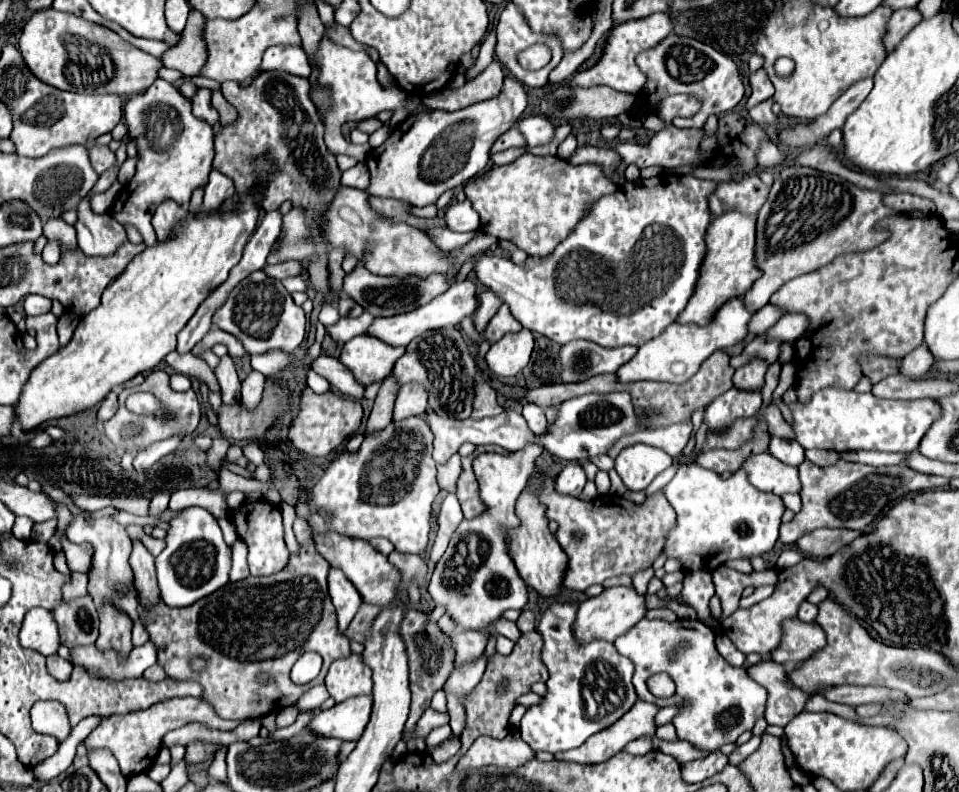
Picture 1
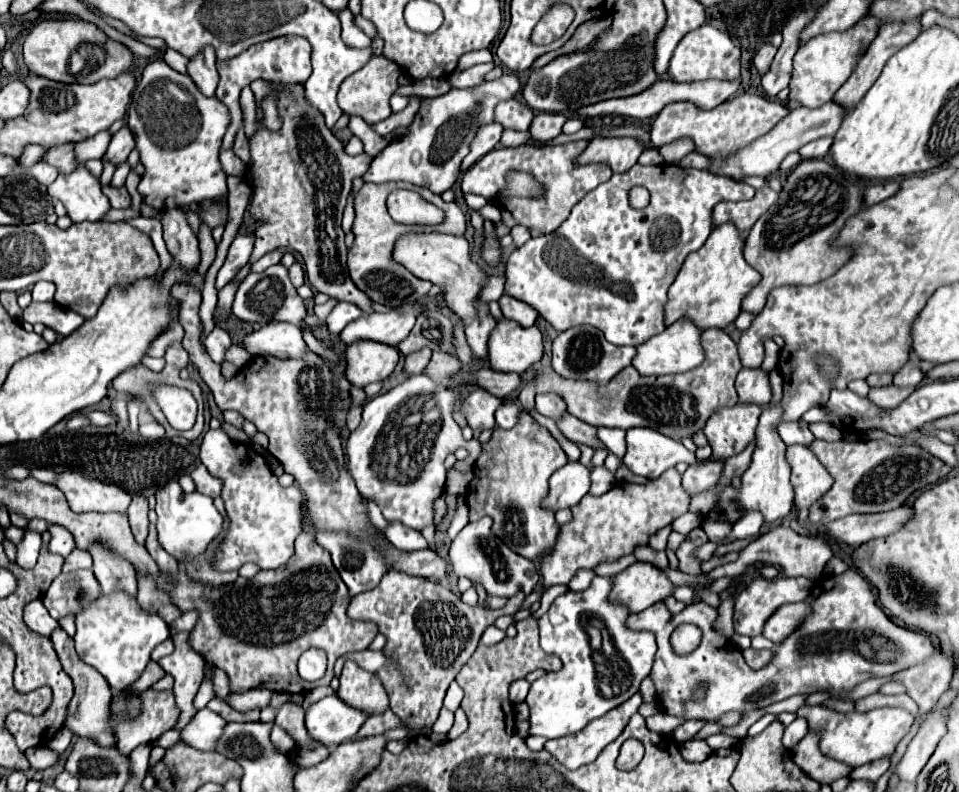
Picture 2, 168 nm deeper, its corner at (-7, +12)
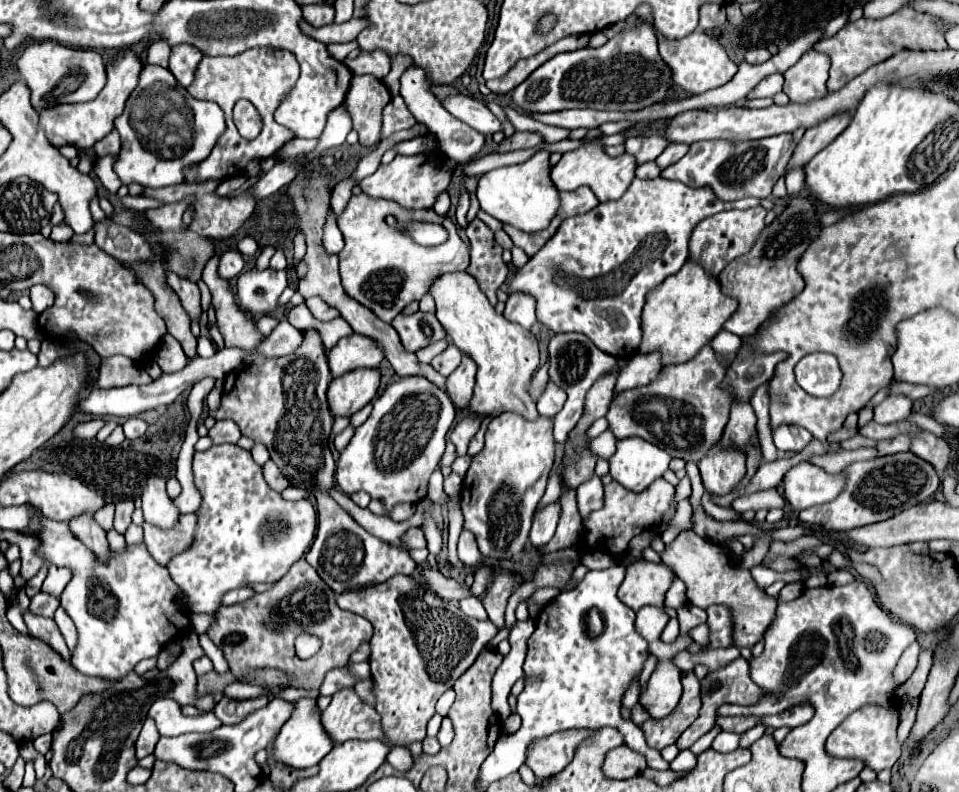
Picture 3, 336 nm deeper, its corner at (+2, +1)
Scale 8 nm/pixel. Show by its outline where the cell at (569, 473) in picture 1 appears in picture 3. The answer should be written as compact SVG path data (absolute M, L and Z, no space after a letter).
M551 502L551 504L547 504L547 506L543 506L535 512L533 528L531 528L531 534L529 534L529 540L531 540L533 546L539 548L553 538L559 516L561 516L561 504L559 502Z

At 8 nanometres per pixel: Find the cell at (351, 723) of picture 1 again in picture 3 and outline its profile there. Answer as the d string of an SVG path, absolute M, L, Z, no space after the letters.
M299 698L293 702L293 716L283 724L277 740L275 740L275 756L279 762L289 764L293 768L307 768L319 764L321 758L335 746L333 738L325 732L321 724L321 712L317 710L315 698Z

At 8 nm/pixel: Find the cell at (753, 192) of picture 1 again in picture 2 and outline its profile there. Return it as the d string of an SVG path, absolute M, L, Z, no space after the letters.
M766 185L764 189L758 189L756 197L750 201L718 203L712 209L712 223L714 223L714 227L718 227L722 223L734 223L734 227L742 235L746 235L752 229L752 225L756 223L756 219L760 215L764 215L776 201L778 201L778 193Z

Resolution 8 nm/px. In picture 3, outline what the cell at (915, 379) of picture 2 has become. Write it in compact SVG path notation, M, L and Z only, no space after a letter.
M887 396L879 406L875 406L875 422L893 424L905 420L911 412L911 400L907 396Z

